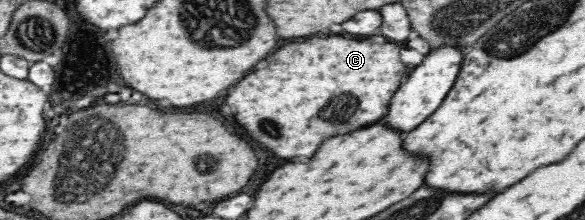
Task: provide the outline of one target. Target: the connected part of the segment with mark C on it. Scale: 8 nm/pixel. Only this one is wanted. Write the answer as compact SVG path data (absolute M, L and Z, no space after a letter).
M344 36L308 38L304 42L292 42L270 54L264 62L260 62L260 68L250 72L234 88L228 90L226 104L232 108L234 118L246 128L246 132L280 158L312 158L326 138L348 134L384 118L388 104L394 92L400 88L400 78L404 78L406 70L406 66L400 62L400 48L396 44L376 44L372 40L356 40Z

